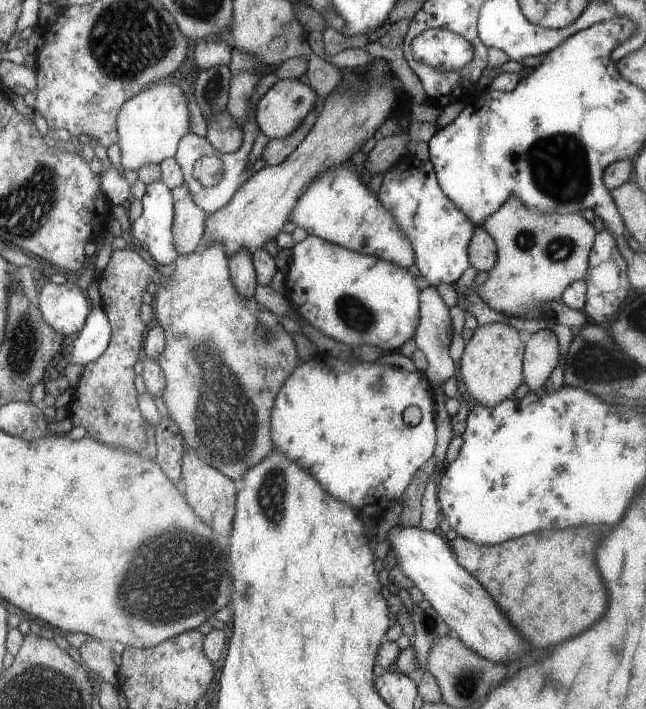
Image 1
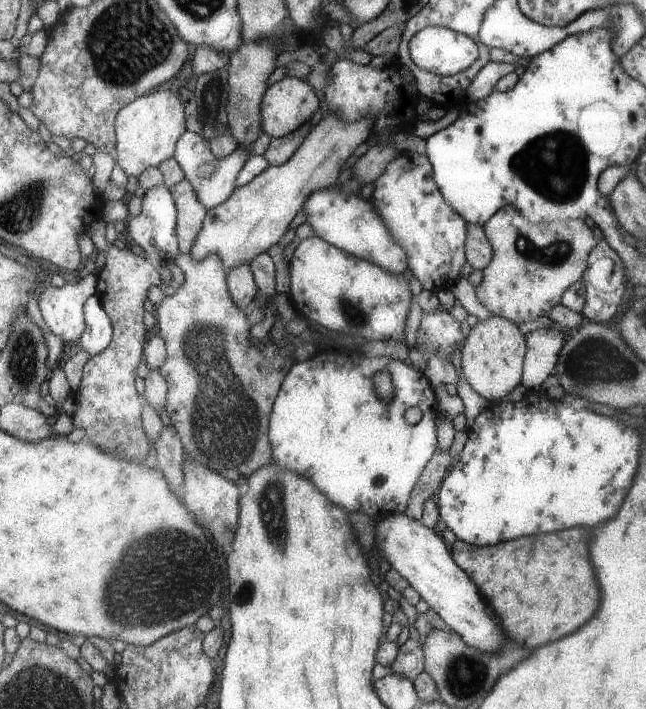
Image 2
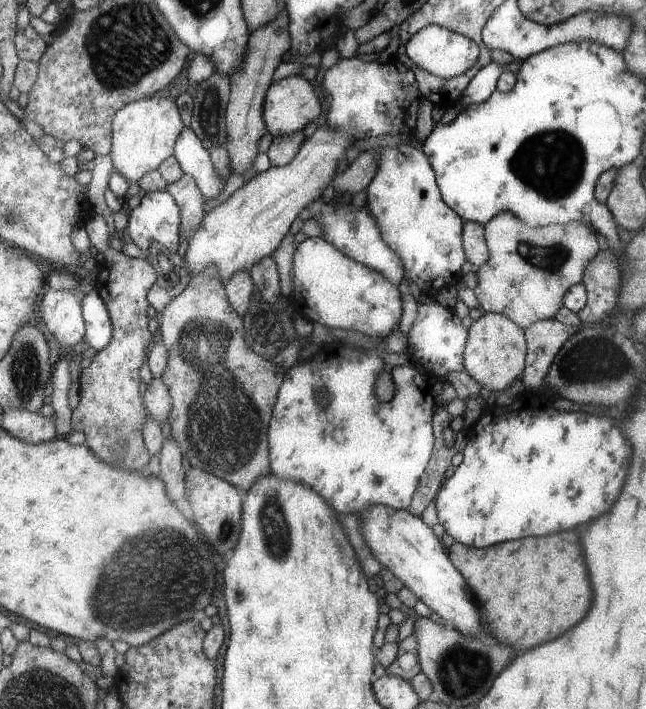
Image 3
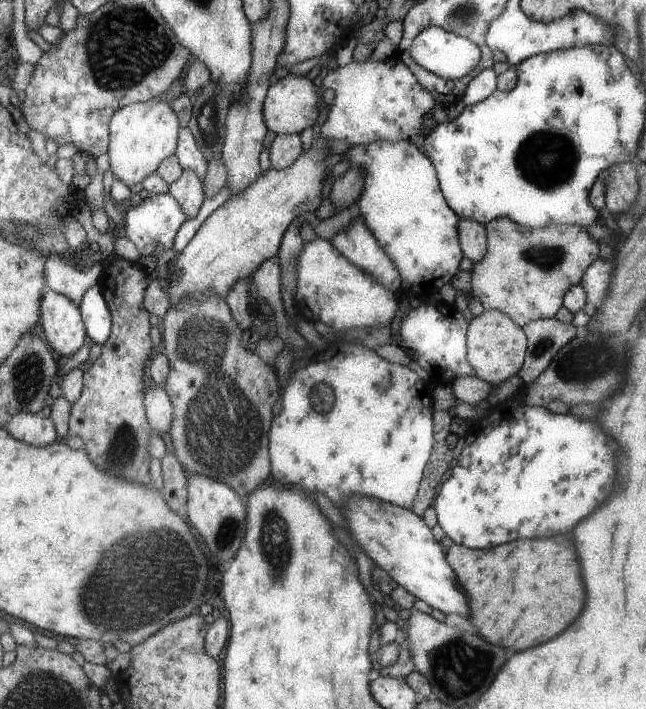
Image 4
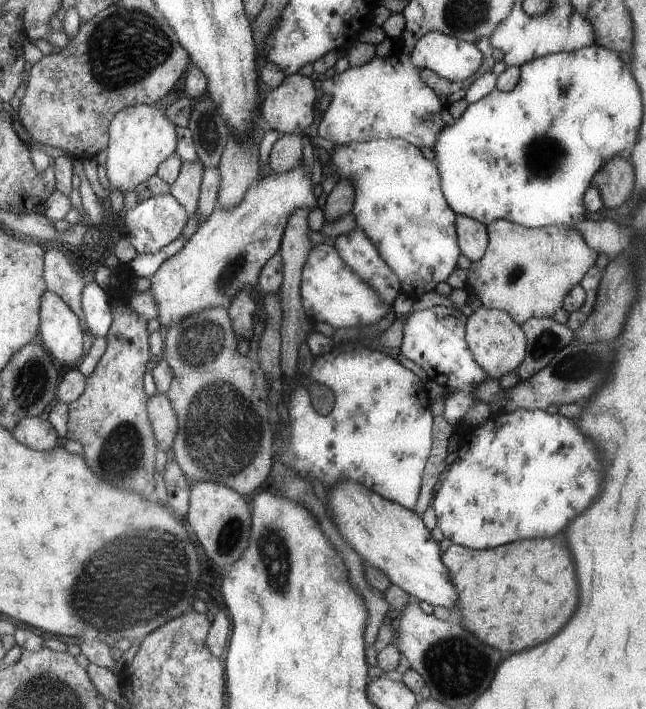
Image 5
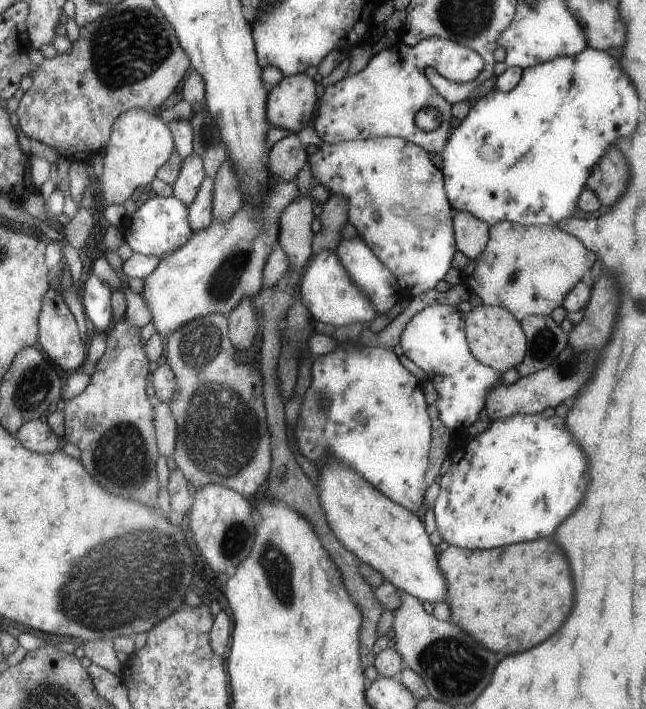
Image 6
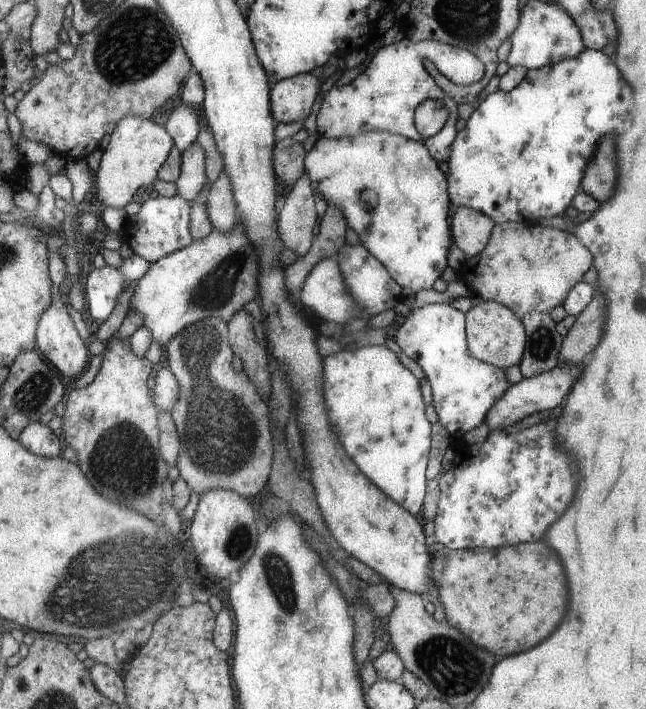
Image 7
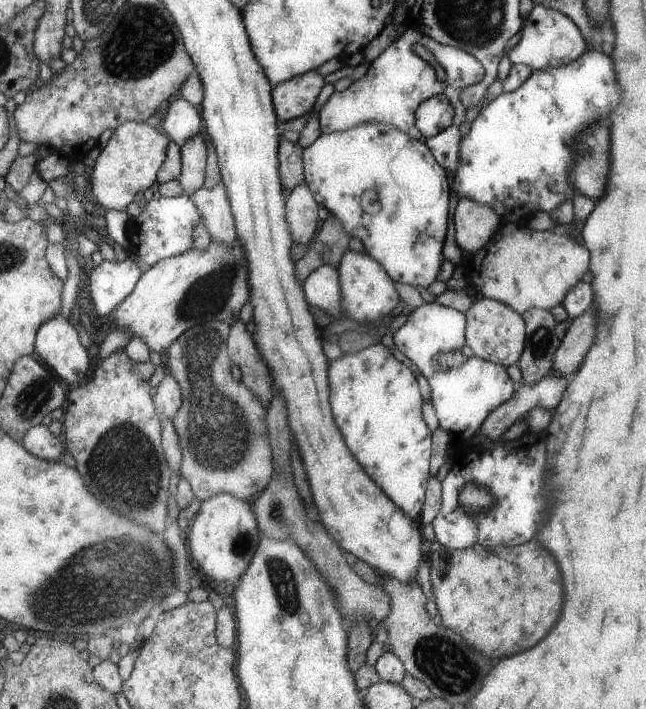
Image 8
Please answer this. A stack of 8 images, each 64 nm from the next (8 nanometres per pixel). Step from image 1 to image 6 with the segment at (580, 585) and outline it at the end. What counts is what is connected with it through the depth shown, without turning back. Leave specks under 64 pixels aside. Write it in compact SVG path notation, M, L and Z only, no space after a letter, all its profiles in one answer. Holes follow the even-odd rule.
M553 538L493 550L463 550L449 545L439 554L438 567L446 579L444 602L451 608L451 622L455 620L493 652L515 654L539 644L563 624L573 604L569 564Z

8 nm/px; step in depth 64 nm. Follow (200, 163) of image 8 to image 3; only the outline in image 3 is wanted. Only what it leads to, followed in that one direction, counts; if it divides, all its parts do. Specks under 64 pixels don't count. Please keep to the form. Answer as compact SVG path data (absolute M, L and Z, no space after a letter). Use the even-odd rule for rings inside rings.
M183 174L178 181L168 184L165 190L174 197L181 211L178 234L188 236L196 230L203 218L204 198L189 174Z

